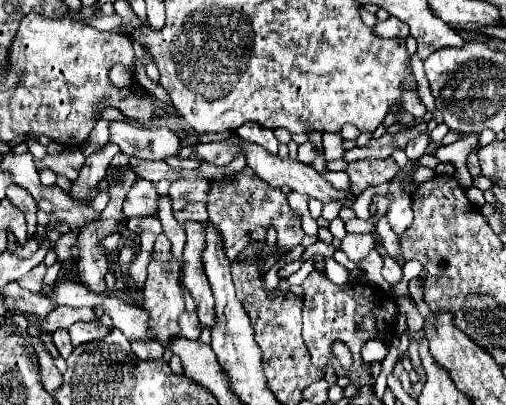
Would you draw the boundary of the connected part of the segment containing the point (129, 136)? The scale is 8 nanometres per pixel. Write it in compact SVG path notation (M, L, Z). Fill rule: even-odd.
M112 122L110 142L116 144L122 154L142 160L166 160L170 156L178 156L182 148L180 138L172 130L148 130L134 122Z

